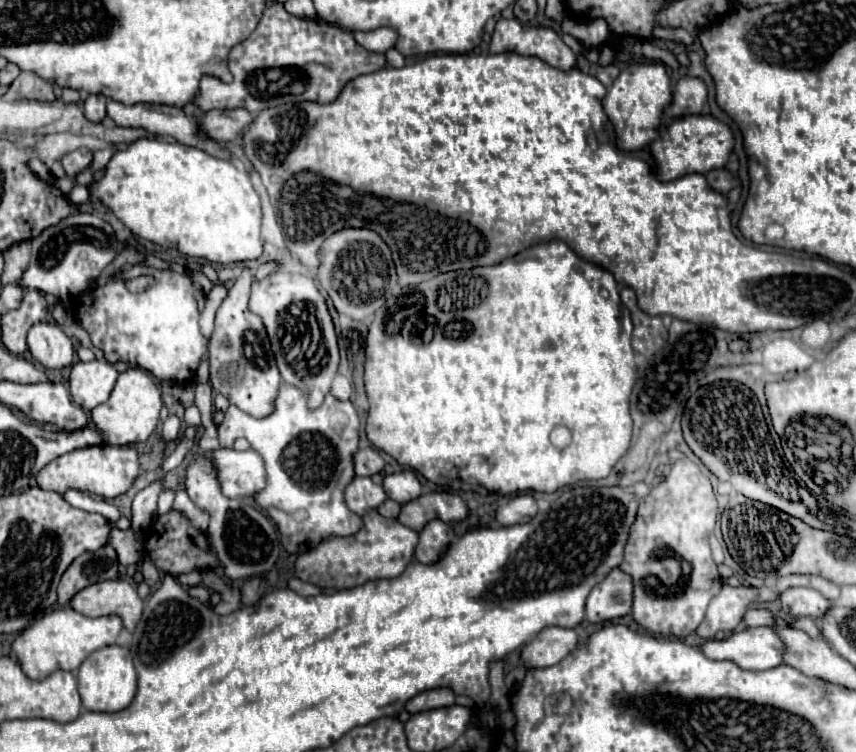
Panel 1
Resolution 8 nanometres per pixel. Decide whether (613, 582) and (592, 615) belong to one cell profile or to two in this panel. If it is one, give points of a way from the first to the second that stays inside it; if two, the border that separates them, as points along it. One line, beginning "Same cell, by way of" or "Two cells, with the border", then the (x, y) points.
Same cell, by way of (597, 607), (591, 611)

